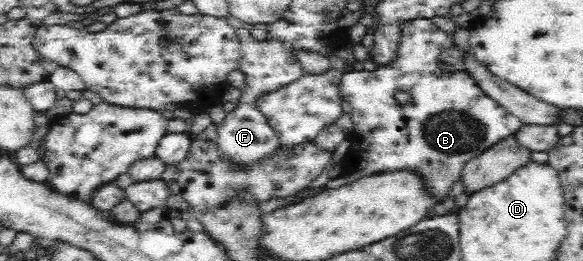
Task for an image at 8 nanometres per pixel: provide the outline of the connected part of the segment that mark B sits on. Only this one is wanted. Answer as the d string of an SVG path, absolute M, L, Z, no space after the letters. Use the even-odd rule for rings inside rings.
M431 19L405 21L401 24L401 40L395 60L385 66L377 66L373 71L349 71L343 74L340 95L342 100L347 100L353 107L349 114L353 130L343 150L346 158L344 171L338 177L330 179L325 189L340 188L371 174L409 168L419 174L429 195L440 203L450 196L453 184L460 178L465 163L483 155L483 152L501 140L514 136L522 128L518 118L487 96L464 68L461 71L444 71L437 65L441 51L452 46L453 42L453 35L441 31ZM398 90L409 94L405 105L401 105L393 97Z

